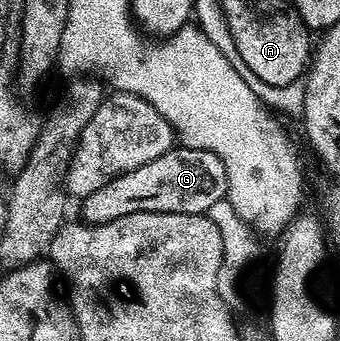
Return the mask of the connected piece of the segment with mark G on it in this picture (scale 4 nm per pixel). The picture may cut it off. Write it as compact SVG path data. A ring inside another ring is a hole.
M176 147L158 159L141 163L141 167L133 167L133 171L125 171L125 175L109 179L105 187L97 187L97 191L82 198L82 220L89 225L100 225L138 213L207 213L213 203L226 196L225 163L221 163L216 153Z

